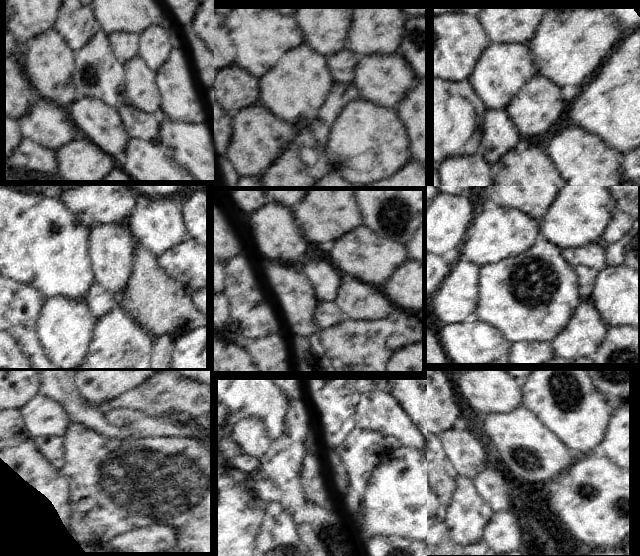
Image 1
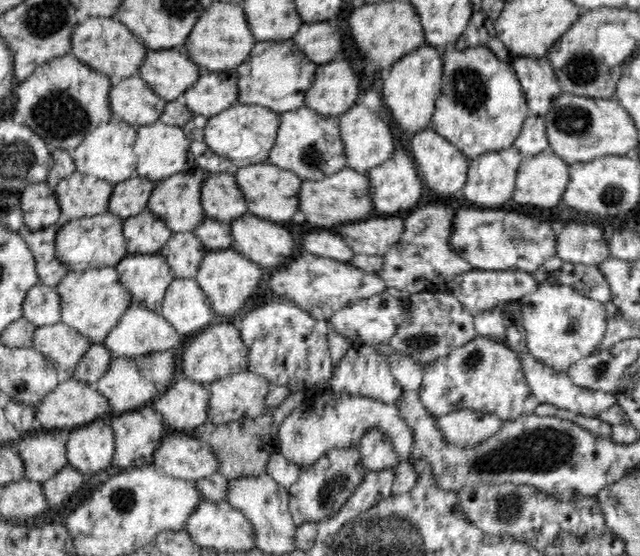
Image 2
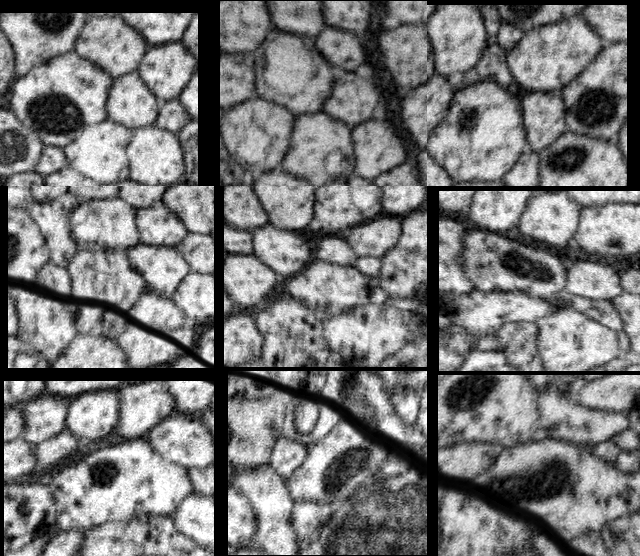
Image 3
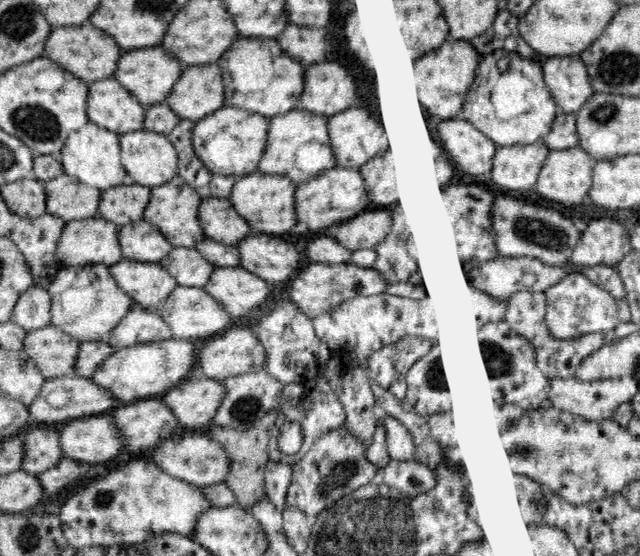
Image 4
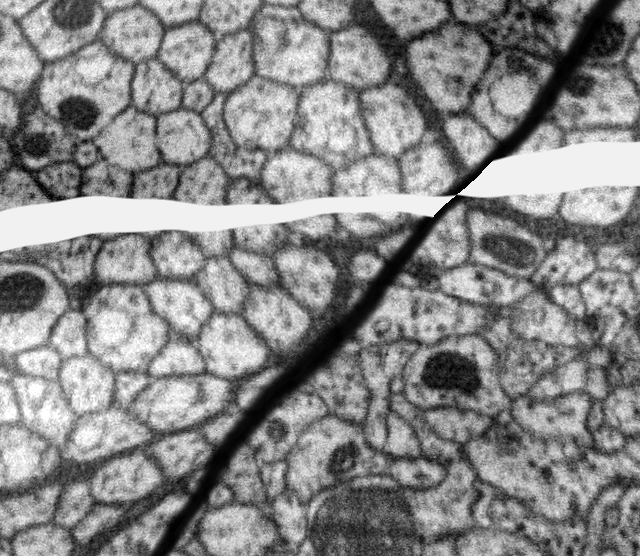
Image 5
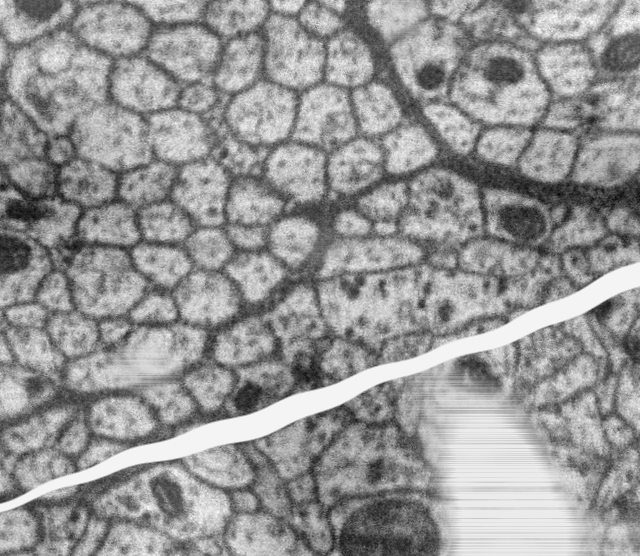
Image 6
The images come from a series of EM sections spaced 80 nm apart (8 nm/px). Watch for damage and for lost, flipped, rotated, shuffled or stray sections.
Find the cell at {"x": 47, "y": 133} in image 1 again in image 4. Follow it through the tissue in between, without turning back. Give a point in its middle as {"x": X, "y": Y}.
{"x": 43, "y": 452}

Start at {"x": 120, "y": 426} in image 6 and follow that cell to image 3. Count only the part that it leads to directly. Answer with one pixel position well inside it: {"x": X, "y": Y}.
{"x": 93, "y": 416}

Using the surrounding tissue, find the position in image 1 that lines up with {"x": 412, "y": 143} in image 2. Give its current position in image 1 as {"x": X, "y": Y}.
{"x": 465, "y": 265}

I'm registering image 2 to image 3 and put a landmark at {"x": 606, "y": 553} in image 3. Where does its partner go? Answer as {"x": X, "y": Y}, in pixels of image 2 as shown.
{"x": 609, "y": 516}

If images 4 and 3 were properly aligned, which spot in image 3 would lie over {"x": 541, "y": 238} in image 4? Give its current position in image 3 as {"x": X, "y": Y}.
{"x": 531, "y": 274}

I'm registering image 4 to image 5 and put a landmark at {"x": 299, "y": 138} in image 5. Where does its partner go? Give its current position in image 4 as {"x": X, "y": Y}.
{"x": 272, "y": 159}

